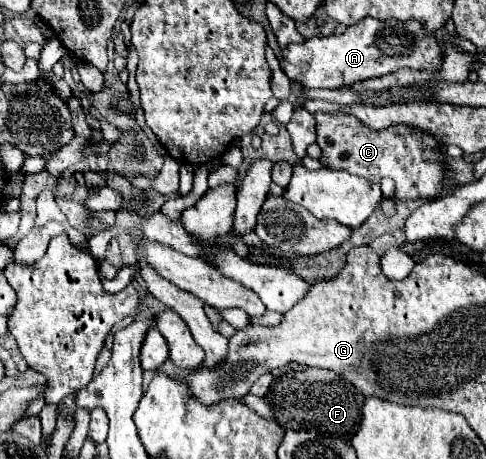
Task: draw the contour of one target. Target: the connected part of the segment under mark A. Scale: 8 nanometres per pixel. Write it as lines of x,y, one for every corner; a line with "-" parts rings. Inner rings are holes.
365,17
357,25
347,27
343,35
311,37
299,45
287,45
281,53
281,69
291,81
307,89
339,89
341,85
381,77
403,67
435,71
443,63
435,35
427,33
419,21
379,21

